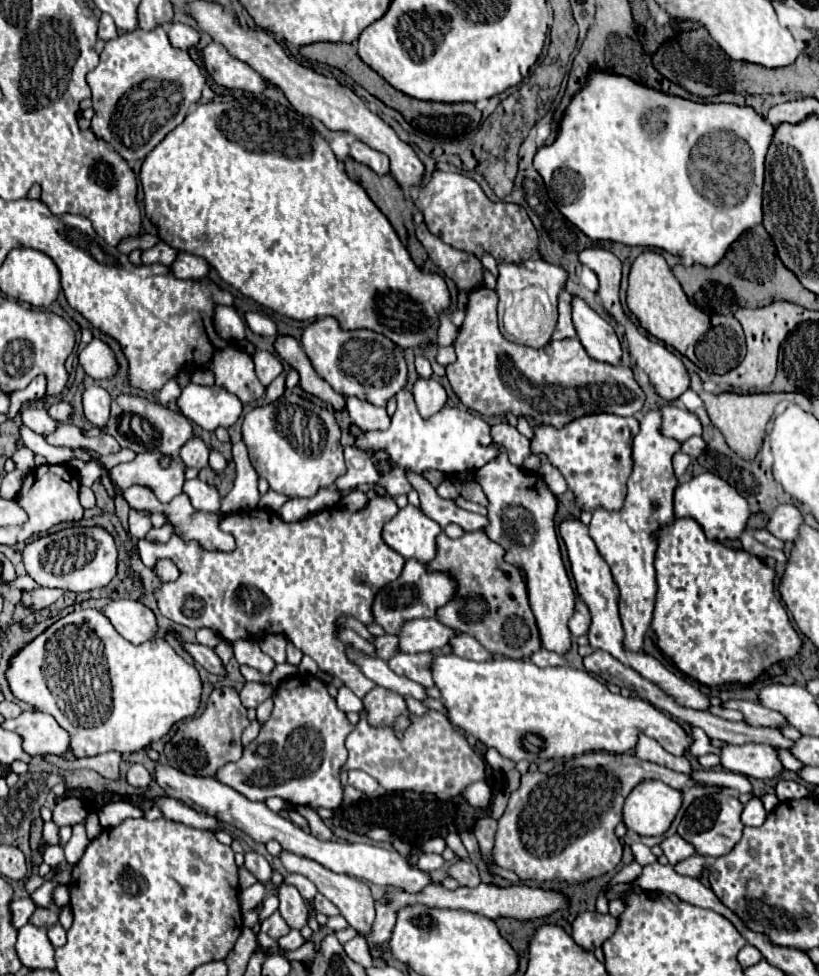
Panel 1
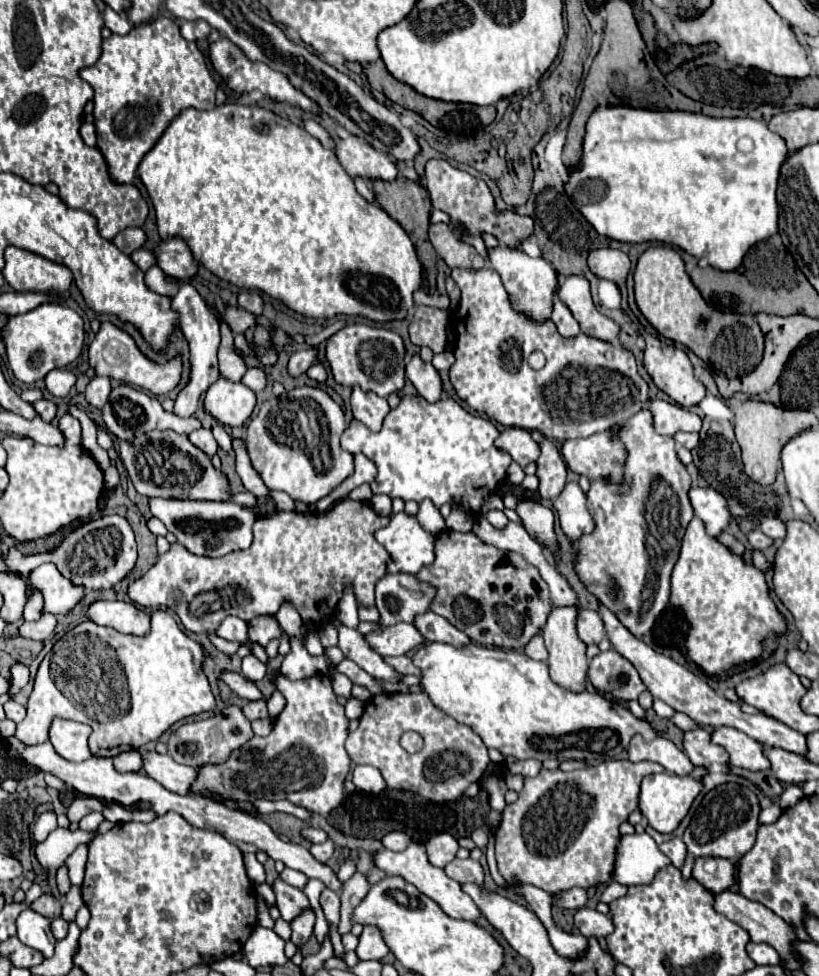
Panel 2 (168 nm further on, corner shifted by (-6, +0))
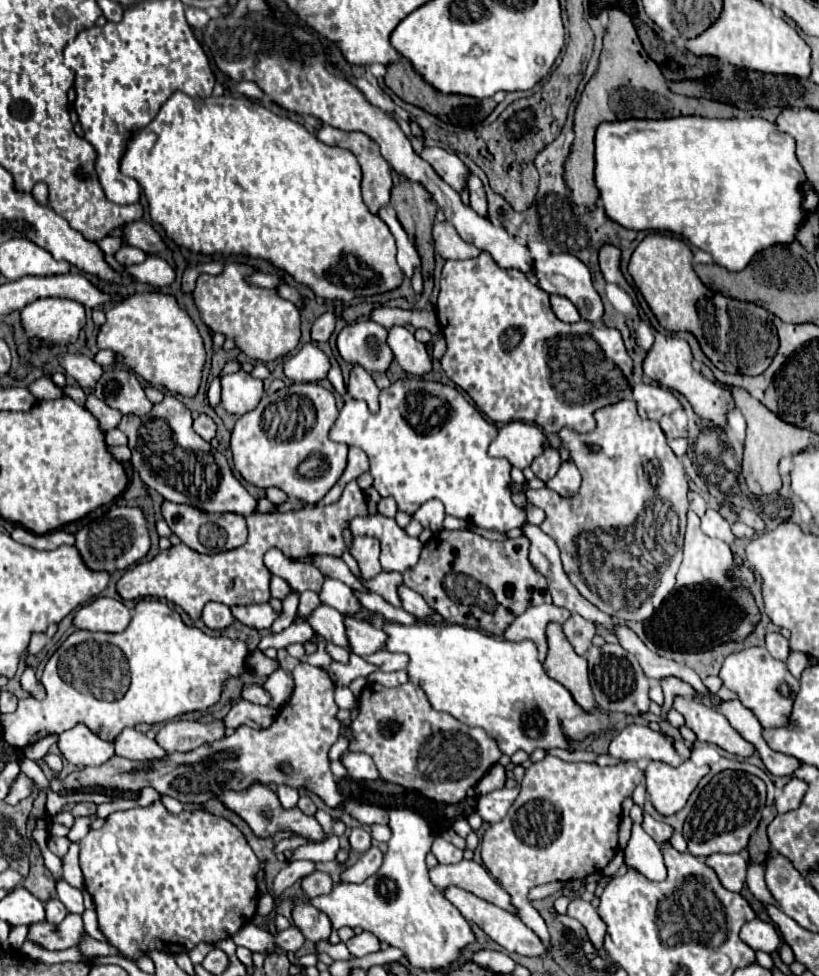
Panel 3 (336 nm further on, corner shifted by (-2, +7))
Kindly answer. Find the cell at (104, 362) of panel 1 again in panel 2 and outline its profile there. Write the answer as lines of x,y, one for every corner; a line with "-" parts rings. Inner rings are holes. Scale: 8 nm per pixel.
103,322
99,334
95,336
95,340
89,346
89,364
97,370
97,376
107,376
119,382
127,382
127,384
135,384
143,390
153,392
155,396
165,396
169,394
179,382
181,382
181,372
183,372
183,360
181,356
175,356
163,364
157,364
153,360
149,360
139,346
135,344
135,340
123,332
119,326
115,326
113,322

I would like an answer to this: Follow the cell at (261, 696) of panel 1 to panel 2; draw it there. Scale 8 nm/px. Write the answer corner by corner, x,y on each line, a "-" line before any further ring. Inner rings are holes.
265,700
249,702
243,706
243,714
247,720
257,720
257,718
267,718
267,704

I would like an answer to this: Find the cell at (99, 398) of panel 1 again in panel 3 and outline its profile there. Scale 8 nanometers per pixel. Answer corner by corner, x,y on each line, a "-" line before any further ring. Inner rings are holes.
63,355
61,365
85,391
93,391
103,375
103,369
85,355

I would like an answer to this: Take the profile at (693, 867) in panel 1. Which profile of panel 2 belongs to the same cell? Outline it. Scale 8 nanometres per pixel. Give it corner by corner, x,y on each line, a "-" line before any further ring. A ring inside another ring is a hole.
697,858
693,866
693,878
699,880
711,892
725,892
737,882
737,866
731,860
713,858
713,872
707,870
707,858

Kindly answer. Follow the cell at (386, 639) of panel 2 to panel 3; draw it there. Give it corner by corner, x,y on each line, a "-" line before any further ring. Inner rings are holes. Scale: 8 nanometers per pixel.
347,617
345,627
347,627
347,637
349,637
349,643
351,643
351,651
361,655
361,657
367,657
367,655
379,651
387,641
385,631
373,627
365,619

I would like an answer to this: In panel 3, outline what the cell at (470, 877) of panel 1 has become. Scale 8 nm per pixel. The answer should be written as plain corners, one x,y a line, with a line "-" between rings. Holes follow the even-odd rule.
437,837
435,841
433,841
433,855
439,859
439,863
443,863
443,865
451,865
451,863
459,863
459,861
463,861
463,851
461,849
457,849
455,845
451,845
447,839
443,839
443,837

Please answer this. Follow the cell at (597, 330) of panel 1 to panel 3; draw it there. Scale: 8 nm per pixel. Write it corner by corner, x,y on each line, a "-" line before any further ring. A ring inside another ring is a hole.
559,253
559,255
551,255
547,261
537,261
535,279
543,291
567,297
577,307
581,319
585,319
587,323
599,323
603,319
603,303
601,303
599,293
593,289
591,273
585,267
585,263
581,263
577,257
573,257
569,253

